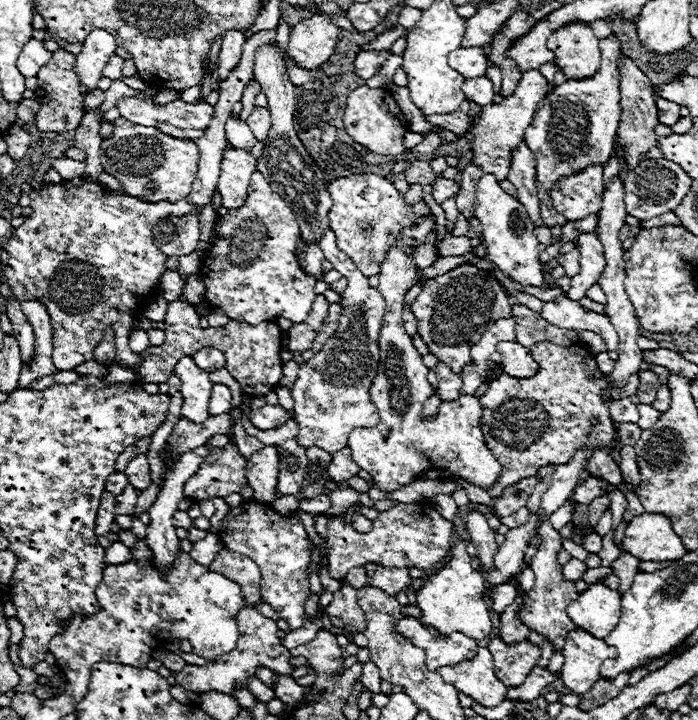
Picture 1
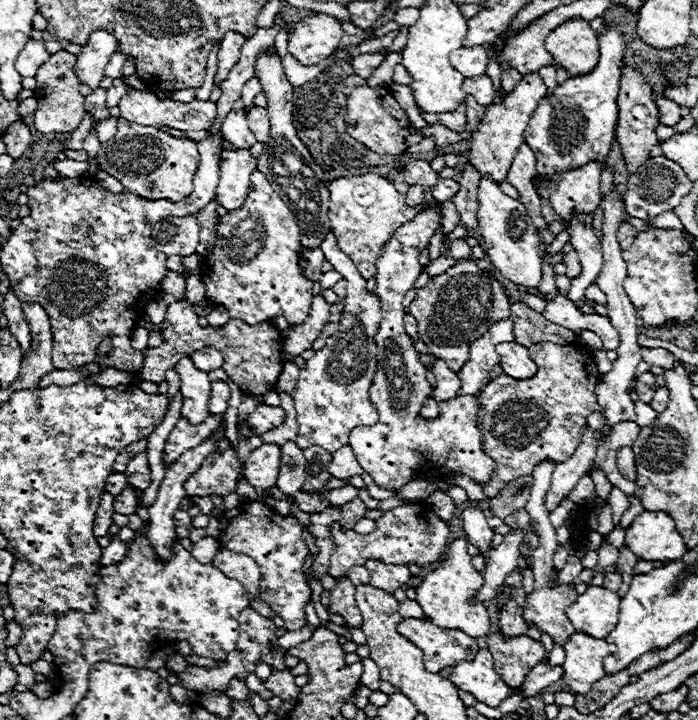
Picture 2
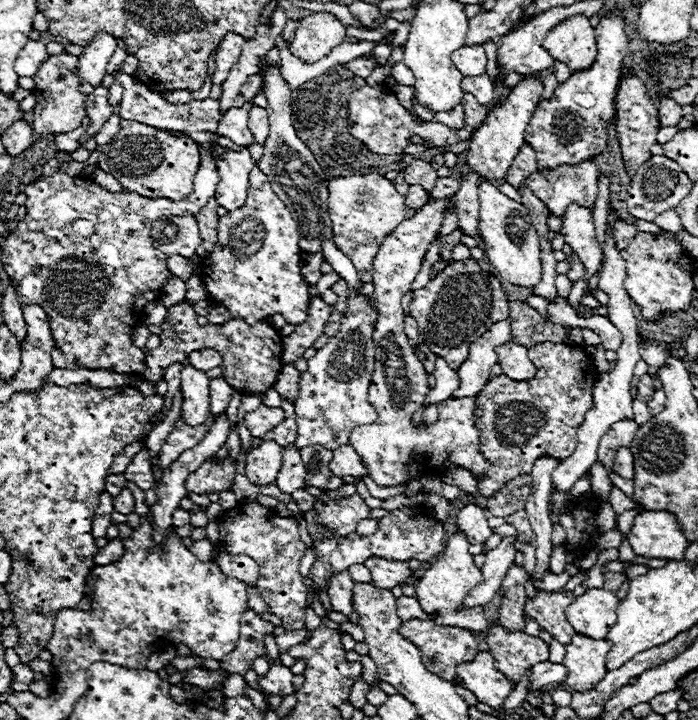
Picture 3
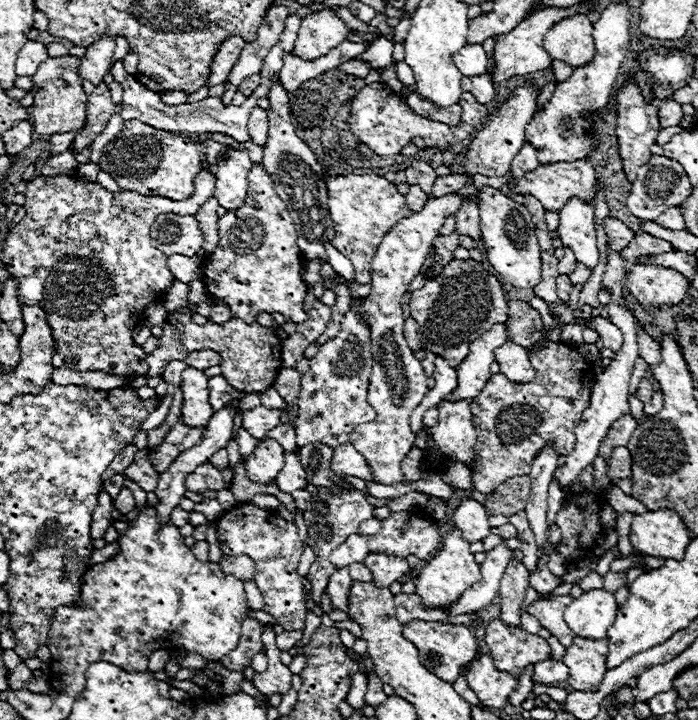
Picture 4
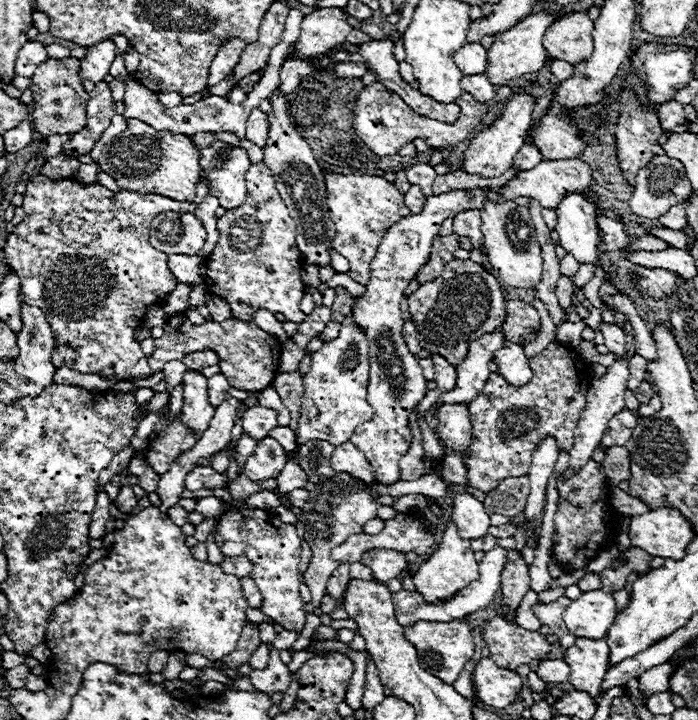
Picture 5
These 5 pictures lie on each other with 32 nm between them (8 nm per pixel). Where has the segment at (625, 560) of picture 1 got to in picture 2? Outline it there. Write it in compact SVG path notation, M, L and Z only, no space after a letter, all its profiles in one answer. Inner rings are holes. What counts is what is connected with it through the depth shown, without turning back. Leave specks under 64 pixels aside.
M620 548L620 558L616 560L616 566L618 566L618 574L622 576L622 586L620 586L620 596L624 596L626 592L628 592L628 588L630 588L630 582L632 582L632 578L634 578L634 566L638 564L638 558L632 554L632 552L628 552L626 548Z

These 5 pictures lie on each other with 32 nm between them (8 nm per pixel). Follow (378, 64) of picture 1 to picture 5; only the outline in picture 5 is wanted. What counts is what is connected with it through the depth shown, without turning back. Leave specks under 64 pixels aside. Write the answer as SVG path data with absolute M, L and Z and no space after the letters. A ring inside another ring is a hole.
M338 62L334 66L334 70L342 78L362 78L368 72L368 68L364 64L354 64L354 62Z

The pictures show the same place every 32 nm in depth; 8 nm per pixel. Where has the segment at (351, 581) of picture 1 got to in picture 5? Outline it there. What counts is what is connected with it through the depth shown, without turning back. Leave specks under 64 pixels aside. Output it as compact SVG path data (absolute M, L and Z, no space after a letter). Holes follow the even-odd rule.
M360 562L350 564L350 576L356 578L356 580L372 580L372 578L374 578L374 576L372 576L372 570L370 570L368 566L360 564Z

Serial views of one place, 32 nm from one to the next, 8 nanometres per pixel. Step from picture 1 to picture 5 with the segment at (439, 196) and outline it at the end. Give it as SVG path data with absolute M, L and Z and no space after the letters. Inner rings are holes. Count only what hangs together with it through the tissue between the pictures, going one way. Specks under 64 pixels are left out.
M513 166L499 178L472 176L472 174L466 174L466 172L462 172L462 170L456 170L456 172L448 172L448 174L444 174L444 176L436 176L432 190L434 190L436 196L440 196L440 194L444 194L444 192L460 190L460 188L500 187L512 179L515 173L516 168Z

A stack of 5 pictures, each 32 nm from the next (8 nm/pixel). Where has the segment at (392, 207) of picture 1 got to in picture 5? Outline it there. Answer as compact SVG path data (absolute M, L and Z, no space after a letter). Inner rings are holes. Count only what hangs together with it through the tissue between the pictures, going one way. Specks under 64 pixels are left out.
M326 174L326 188L328 188L328 208L330 218L336 224L336 236L330 242L330 246L340 252L350 262L350 276L352 280L360 284L368 284L370 280L370 262L376 254L376 248L382 240L382 236L396 224L396 220L402 220L404 216L410 216L412 212L404 204L404 194L396 190L394 184L386 182L380 176L358 176L358 174Z

